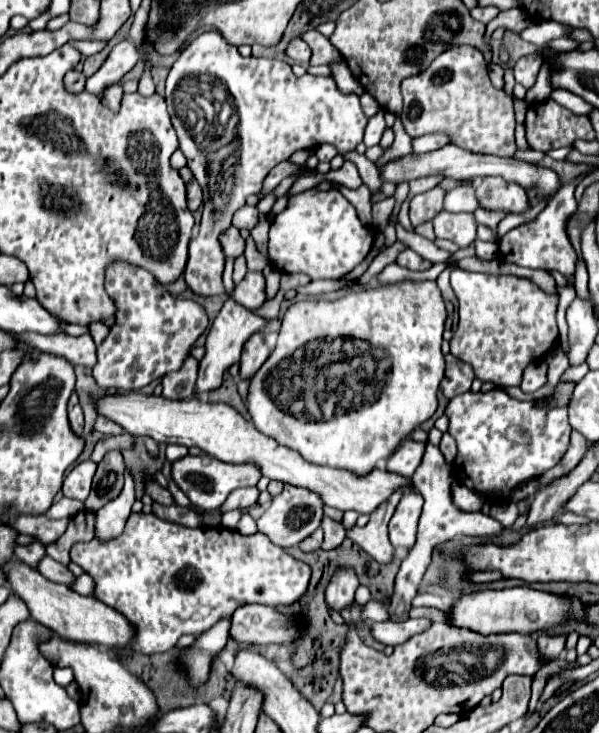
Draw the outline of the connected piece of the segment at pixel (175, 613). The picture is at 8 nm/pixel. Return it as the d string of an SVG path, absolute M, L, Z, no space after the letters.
M137 512L137 514L131 514L127 524L125 524L125 530L121 536L113 538L113 540L99 540L99 538L93 538L89 542L77 542L73 544L73 550L71 550L71 562L79 564L83 568L85 574L89 574L95 582L95 590L93 590L93 598L105 602L107 606L111 606L113 610L117 610L119 614L125 614L125 618L129 618L129 622L133 622L135 630L137 630L137 638L133 638L133 650L135 652L141 652L141 654L155 654L155 652L167 652L171 650L177 640L185 634L193 634L193 636L199 636L201 632L209 630L209 626L213 626L215 622L219 622L221 618L225 616L231 616L239 606L245 606L245 604L265 604L265 606L289 606L293 602L297 602L307 586L309 586L309 578L311 578L311 568L305 564L305 562L299 562L295 560L293 556L289 556L283 548L275 546L269 542L269 538L265 538L263 534L253 534L253 536L243 536L239 534L237 530L227 530L227 528L187 528L187 526L181 526L181 524L175 524L175 522L167 522L167 520L161 520L157 518L153 512L151 514L143 514L143 512Z

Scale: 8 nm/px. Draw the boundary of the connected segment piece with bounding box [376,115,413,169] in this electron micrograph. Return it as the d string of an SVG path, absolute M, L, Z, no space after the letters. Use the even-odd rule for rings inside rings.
M400 115L396 116L392 130L394 132L394 142L390 149L376 162L378 169L391 160L413 154L412 138L405 132Z

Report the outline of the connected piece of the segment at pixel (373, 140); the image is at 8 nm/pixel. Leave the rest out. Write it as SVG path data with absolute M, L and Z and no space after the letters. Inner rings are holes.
M377 122L377 124L369 124L367 130L365 130L365 136L363 136L363 144L365 144L367 148L379 144L379 140L381 140L381 136L383 136L383 130L385 130L385 126L379 124L379 122Z

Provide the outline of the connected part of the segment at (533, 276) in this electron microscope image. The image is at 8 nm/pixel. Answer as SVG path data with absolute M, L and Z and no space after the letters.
M531 270L529 280L533 280L537 286L541 286L541 290L545 290L545 292L549 292L549 294L555 294L555 292L557 292L557 290L555 290L555 280L553 280L553 276L551 276L549 272L545 272L545 270Z

